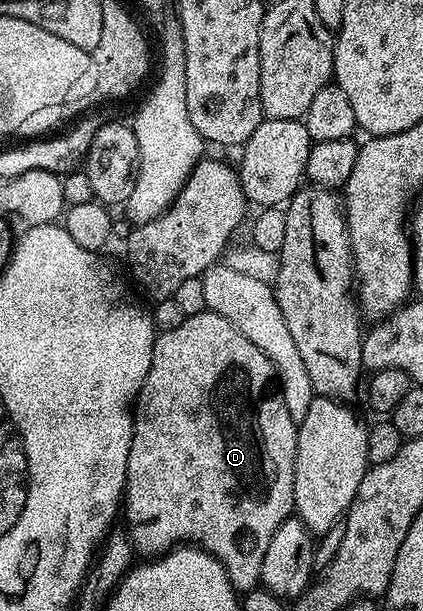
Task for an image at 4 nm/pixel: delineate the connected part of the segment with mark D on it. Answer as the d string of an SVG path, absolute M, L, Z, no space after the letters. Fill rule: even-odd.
M206 310L202 313L186 315L178 329L161 331L154 341L154 349L150 357L150 373L146 373L146 381L139 395L134 400L134 422L132 440L130 441L130 457L126 465L126 481L122 496L122 519L132 550L140 557L159 557L181 545L195 545L208 551L226 569L228 579L237 592L252 591L260 583L262 573L262 557L266 557L266 549L274 533L278 533L278 525L293 514L294 508L294 465L296 464L296 428L297 420L290 417L290 409L286 409L286 401L278 386L276 364L250 341L226 317Z

